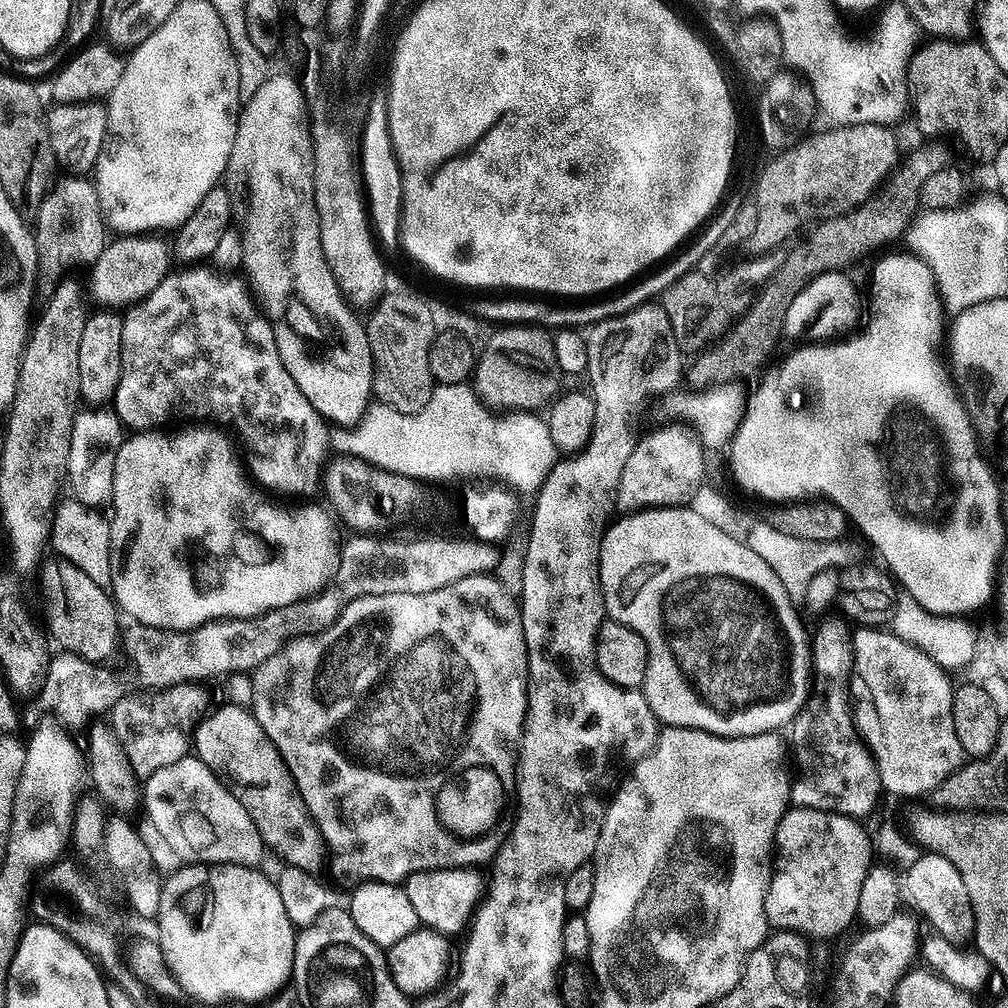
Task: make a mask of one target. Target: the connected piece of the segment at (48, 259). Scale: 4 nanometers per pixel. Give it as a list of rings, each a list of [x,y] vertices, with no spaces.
[[[69,175],[68,180],[63,178],[57,179],[53,183],[51,191],[44,197],[40,209],[36,213],[36,228],[34,224],[34,235],[36,237],[36,262],[38,265],[39,275],[49,286],[55,285],[61,278],[72,274],[75,268],[87,269],[95,264],[98,254],[102,254],[106,243],[106,225],[104,215],[100,212],[100,203],[96,193],[96,185],[91,179],[84,176]]]

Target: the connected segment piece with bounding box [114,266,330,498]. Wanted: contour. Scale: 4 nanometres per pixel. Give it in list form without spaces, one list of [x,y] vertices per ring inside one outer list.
[[[190,266],[180,271],[184,272],[169,271],[164,281],[145,300],[140,301],[139,304],[131,305],[123,313],[124,325],[122,326],[120,381],[116,387],[116,395],[114,397],[116,416],[124,423],[125,429],[131,430],[133,433],[163,429],[165,426],[168,426],[171,420],[184,420],[180,422],[215,422],[220,426],[229,424],[240,435],[240,440],[244,443],[245,450],[248,451],[246,468],[250,473],[251,479],[257,485],[263,486],[272,494],[281,492],[284,496],[296,496],[292,498],[315,497],[312,495],[321,491],[326,461],[330,456],[329,425],[324,417],[318,414],[318,410],[314,410],[314,406],[310,406],[310,402],[306,398],[306,394],[302,394],[298,382],[294,382],[294,378],[290,378],[290,370],[286,366],[282,366],[282,358],[278,354],[278,342],[274,338],[272,321],[258,307],[249,285],[243,279],[227,278],[208,266]]]

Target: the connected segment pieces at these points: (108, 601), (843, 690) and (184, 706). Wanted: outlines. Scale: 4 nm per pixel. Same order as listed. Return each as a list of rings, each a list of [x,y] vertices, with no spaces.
[[[53,555],[51,559],[45,559],[38,572],[40,584],[44,587],[44,604],[48,607],[47,635],[57,649],[72,652],[84,660],[107,661],[107,656],[115,648],[117,651],[122,636],[122,624],[116,621],[118,609],[115,599],[108,588],[98,586],[98,582],[82,574],[82,570],[74,566],[74,562],[57,555]]]
[[[831,613],[827,615],[817,628],[814,630],[813,636],[811,637],[810,643],[812,645],[812,664],[813,664],[813,694],[809,697],[805,709],[799,713],[792,721],[790,725],[790,733],[792,732],[792,740],[790,736],[790,746],[792,749],[792,756],[796,765],[798,764],[798,774],[795,773],[792,781],[791,798],[790,802],[798,808],[808,809],[820,809],[826,810],[827,812],[841,813],[843,816],[850,816],[856,819],[863,819],[864,816],[868,815],[879,803],[882,789],[880,786],[880,775],[878,774],[876,762],[872,757],[871,752],[867,748],[867,744],[864,743],[863,737],[860,735],[856,728],[855,709],[854,701],[852,699],[852,678],[855,675],[856,666],[856,651],[853,646],[853,627],[851,623],[839,613]]]
[[[187,682],[159,690],[140,690],[123,696],[114,705],[110,726],[118,742],[122,742],[122,750],[126,750],[126,758],[130,758],[130,766],[134,766],[137,776],[146,778],[154,770],[162,770],[162,766],[170,766],[189,755],[196,725],[209,711],[208,692],[204,688],[207,687]]]

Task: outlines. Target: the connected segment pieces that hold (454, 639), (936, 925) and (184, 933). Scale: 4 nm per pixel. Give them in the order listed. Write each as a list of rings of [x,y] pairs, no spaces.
[[[492,574],[462,578],[434,590],[431,594],[378,594],[363,596],[350,602],[342,614],[325,632],[317,636],[299,636],[278,650],[262,666],[258,666],[252,680],[252,704],[256,721],[266,730],[270,742],[282,754],[306,810],[314,818],[324,843],[328,845],[330,872],[336,880],[347,886],[363,884],[366,880],[377,880],[387,884],[400,884],[416,872],[429,872],[435,868],[471,868],[487,865],[496,855],[501,841],[491,838],[484,841],[477,836],[461,836],[457,832],[442,830],[436,814],[440,812],[442,792],[458,778],[468,776],[474,770],[492,774],[496,780],[508,780],[514,775],[514,752],[508,747],[519,741],[526,719],[526,708],[521,696],[530,688],[528,678],[528,651],[522,630],[520,605],[496,581]]]
[[[924,852],[914,866],[902,872],[900,881],[900,899],[907,905],[913,904],[917,913],[924,912],[923,919],[932,923],[931,931],[946,941],[957,946],[968,946],[976,935],[976,915],[970,902],[970,894],[966,894],[966,882],[962,882],[962,874],[954,870],[946,858],[933,852]]]
[[[188,864],[180,866],[180,869],[172,877],[163,881],[164,889],[160,899],[160,936],[158,943],[165,956],[166,966],[177,980],[183,995],[200,1004],[256,1004],[267,1001],[277,995],[292,979],[292,963],[294,962],[294,946],[296,945],[297,929],[290,922],[286,914],[286,906],[282,906],[282,898],[278,895],[275,879],[271,875],[263,876],[259,867],[247,868],[241,864]]]

